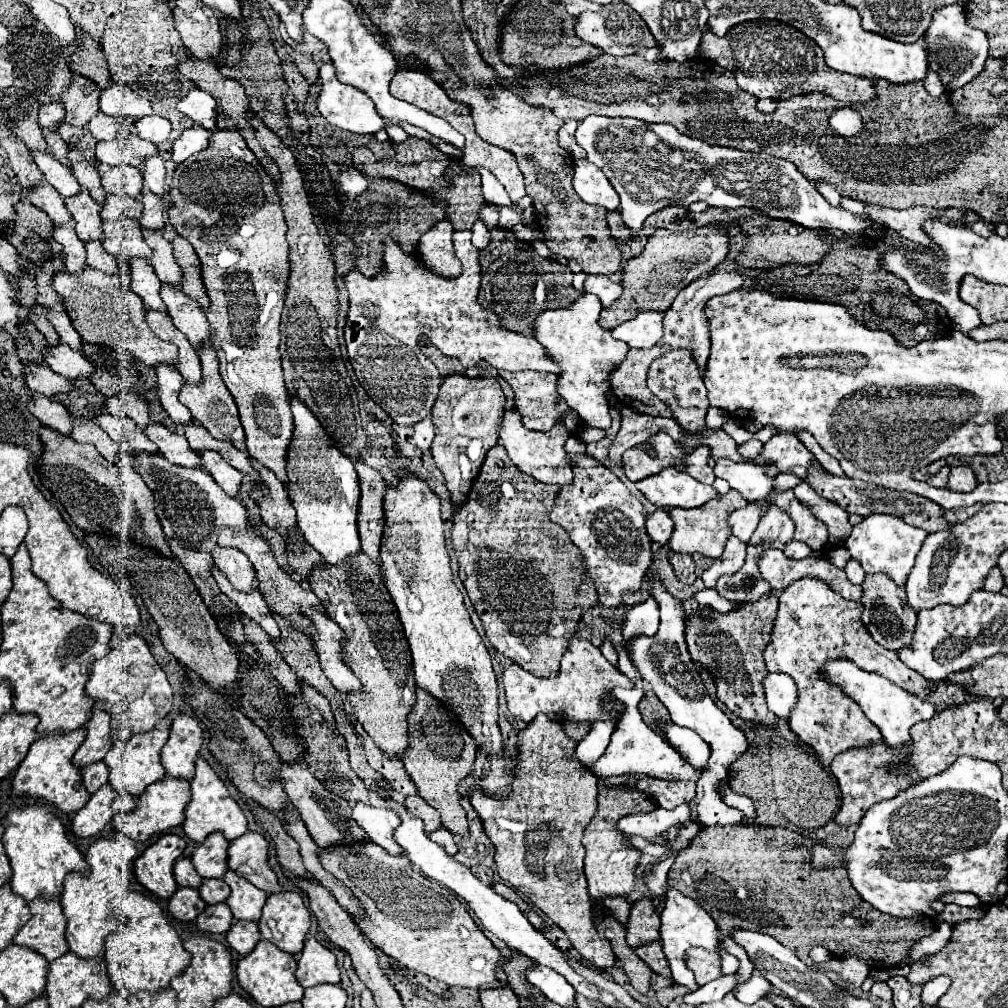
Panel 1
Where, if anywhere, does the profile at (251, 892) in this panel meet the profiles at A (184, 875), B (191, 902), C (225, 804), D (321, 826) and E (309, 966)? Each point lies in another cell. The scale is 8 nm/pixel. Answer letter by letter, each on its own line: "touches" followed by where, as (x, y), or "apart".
A: apart
B: apart
C: apart
D: apart
E: apart

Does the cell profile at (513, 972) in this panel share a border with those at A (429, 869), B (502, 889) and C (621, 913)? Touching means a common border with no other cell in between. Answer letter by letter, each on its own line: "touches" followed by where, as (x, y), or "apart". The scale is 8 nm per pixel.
A: touches (524, 955)
B: apart
C: apart

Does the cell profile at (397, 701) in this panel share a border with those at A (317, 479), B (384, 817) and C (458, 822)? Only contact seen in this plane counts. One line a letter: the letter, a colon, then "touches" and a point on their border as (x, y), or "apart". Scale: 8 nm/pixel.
A: touches (342, 560)
B: apart
C: touches (407, 723)

